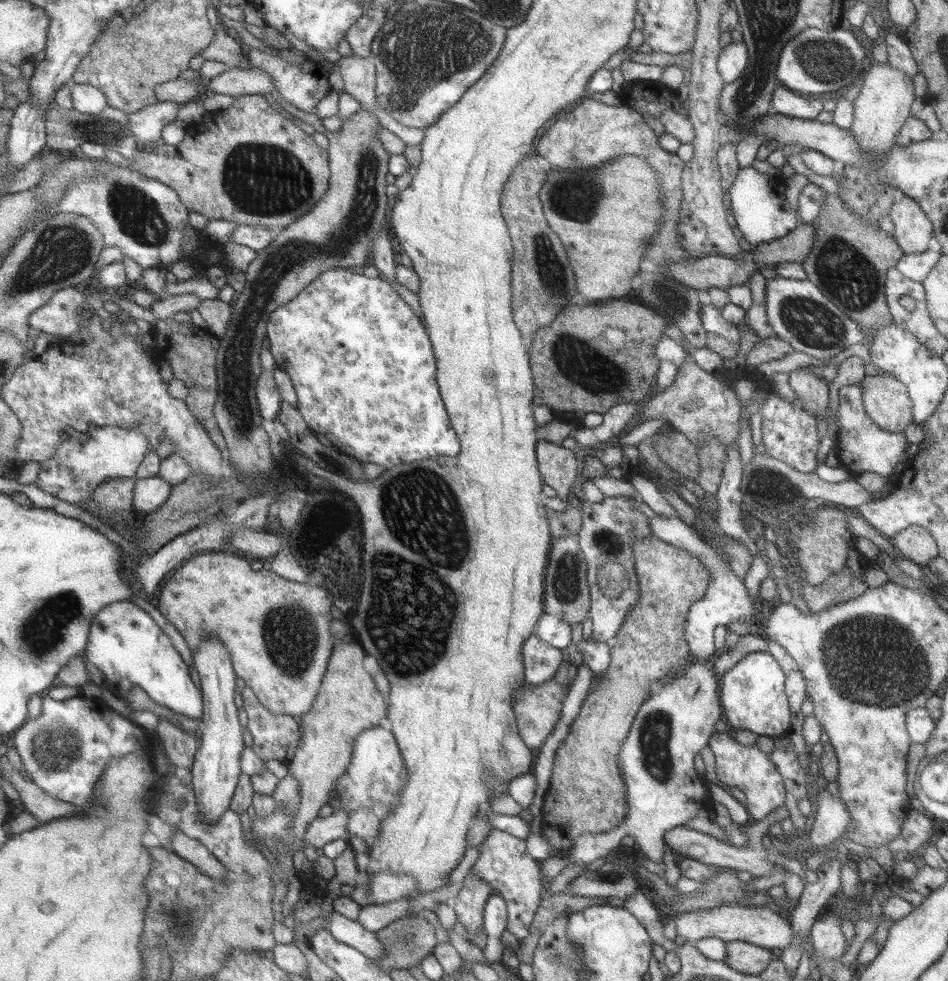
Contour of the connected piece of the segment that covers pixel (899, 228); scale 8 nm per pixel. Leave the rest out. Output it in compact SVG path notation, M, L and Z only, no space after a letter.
M904 195L889 213L897 243L904 254L920 254L928 250L932 240L932 221L923 207Z

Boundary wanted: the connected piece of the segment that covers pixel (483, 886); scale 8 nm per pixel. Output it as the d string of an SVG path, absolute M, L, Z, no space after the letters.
M473 872L464 879L462 886L452 907L458 916L457 922L464 925L466 930L463 937L470 941L483 929L483 915L488 897L496 891L492 885Z

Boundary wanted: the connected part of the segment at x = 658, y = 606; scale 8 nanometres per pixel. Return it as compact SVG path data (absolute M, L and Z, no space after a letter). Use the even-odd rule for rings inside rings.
M648 534L635 537L631 548L640 600L617 636L607 641L611 646L609 667L599 675L596 689L588 693L566 740L556 749L541 823L542 836L552 845L550 857L566 857L582 835L611 832L624 822L626 786L618 770L618 752L639 708L650 696L652 683L664 682L695 661L686 637L687 614L705 596L712 572L687 550Z

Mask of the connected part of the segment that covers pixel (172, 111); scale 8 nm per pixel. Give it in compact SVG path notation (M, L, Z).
M174 102L145 106L129 115L129 129L138 145L160 142L162 129L177 119L179 104Z

